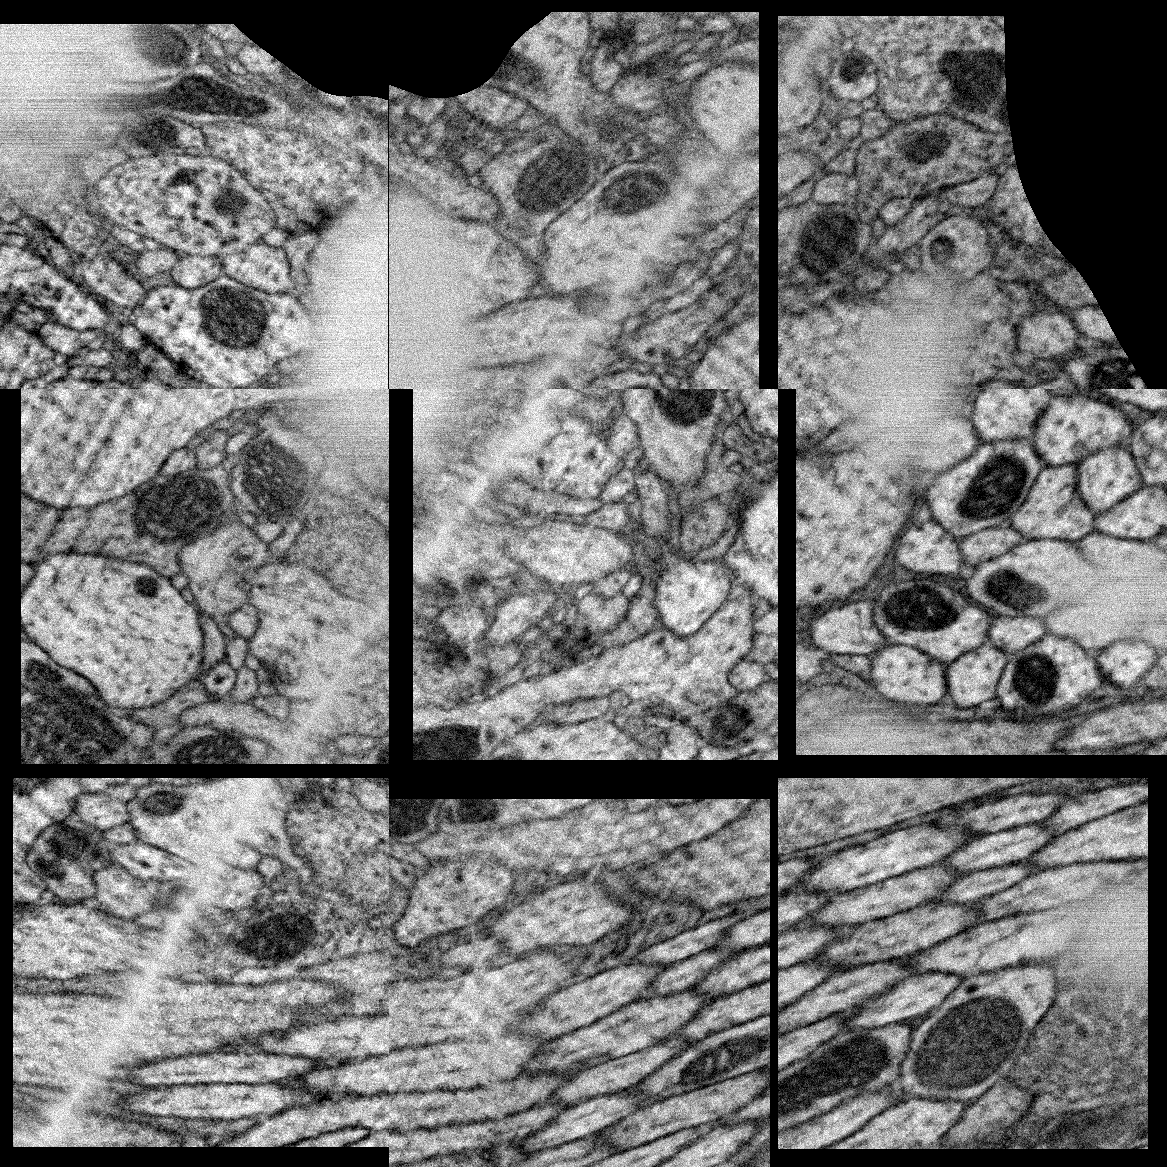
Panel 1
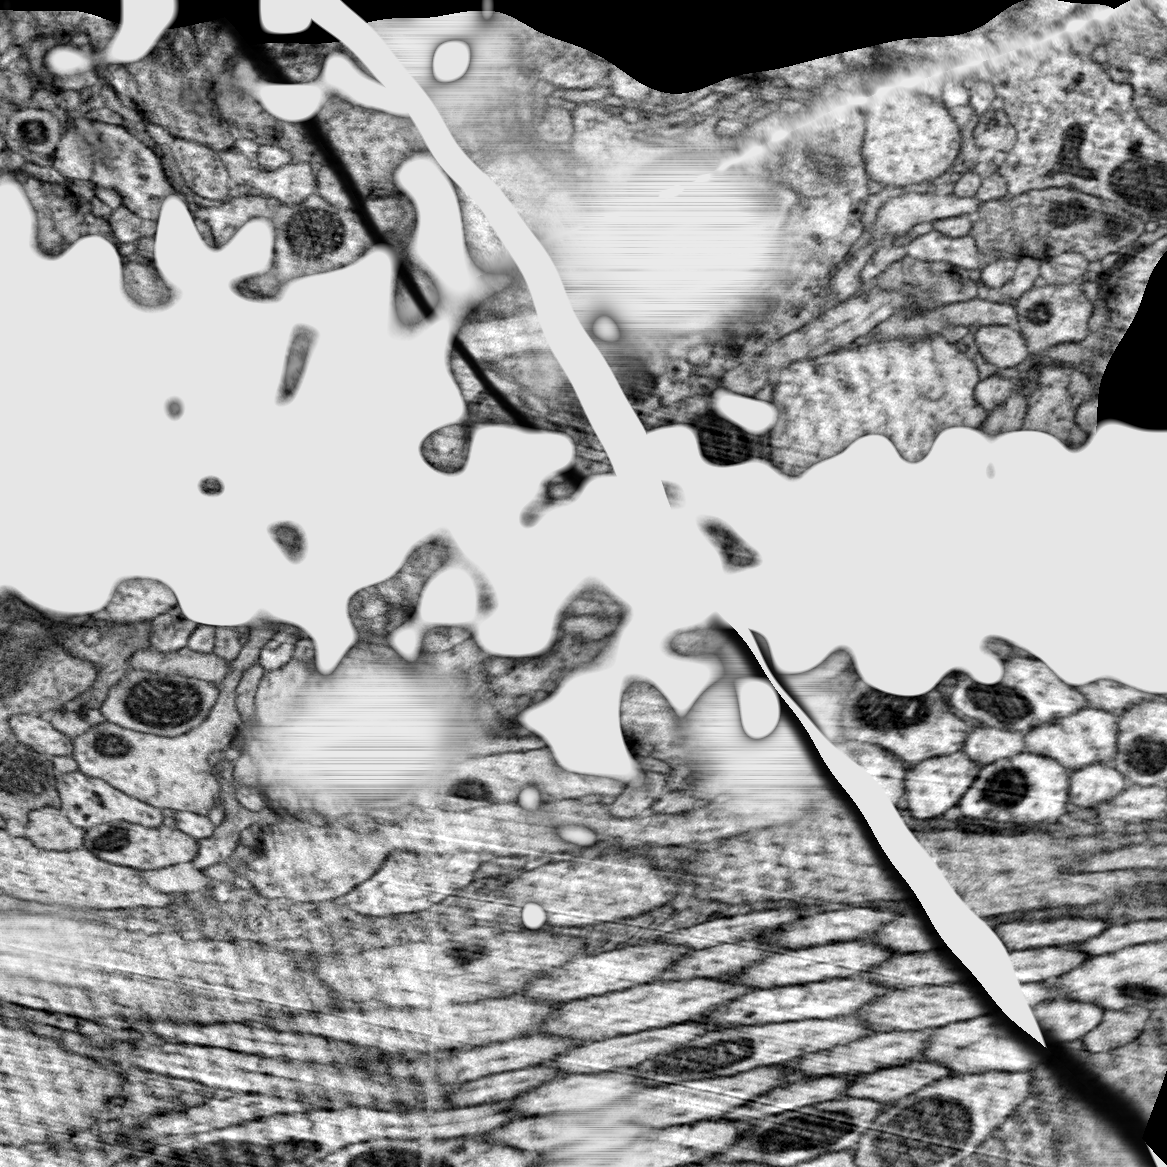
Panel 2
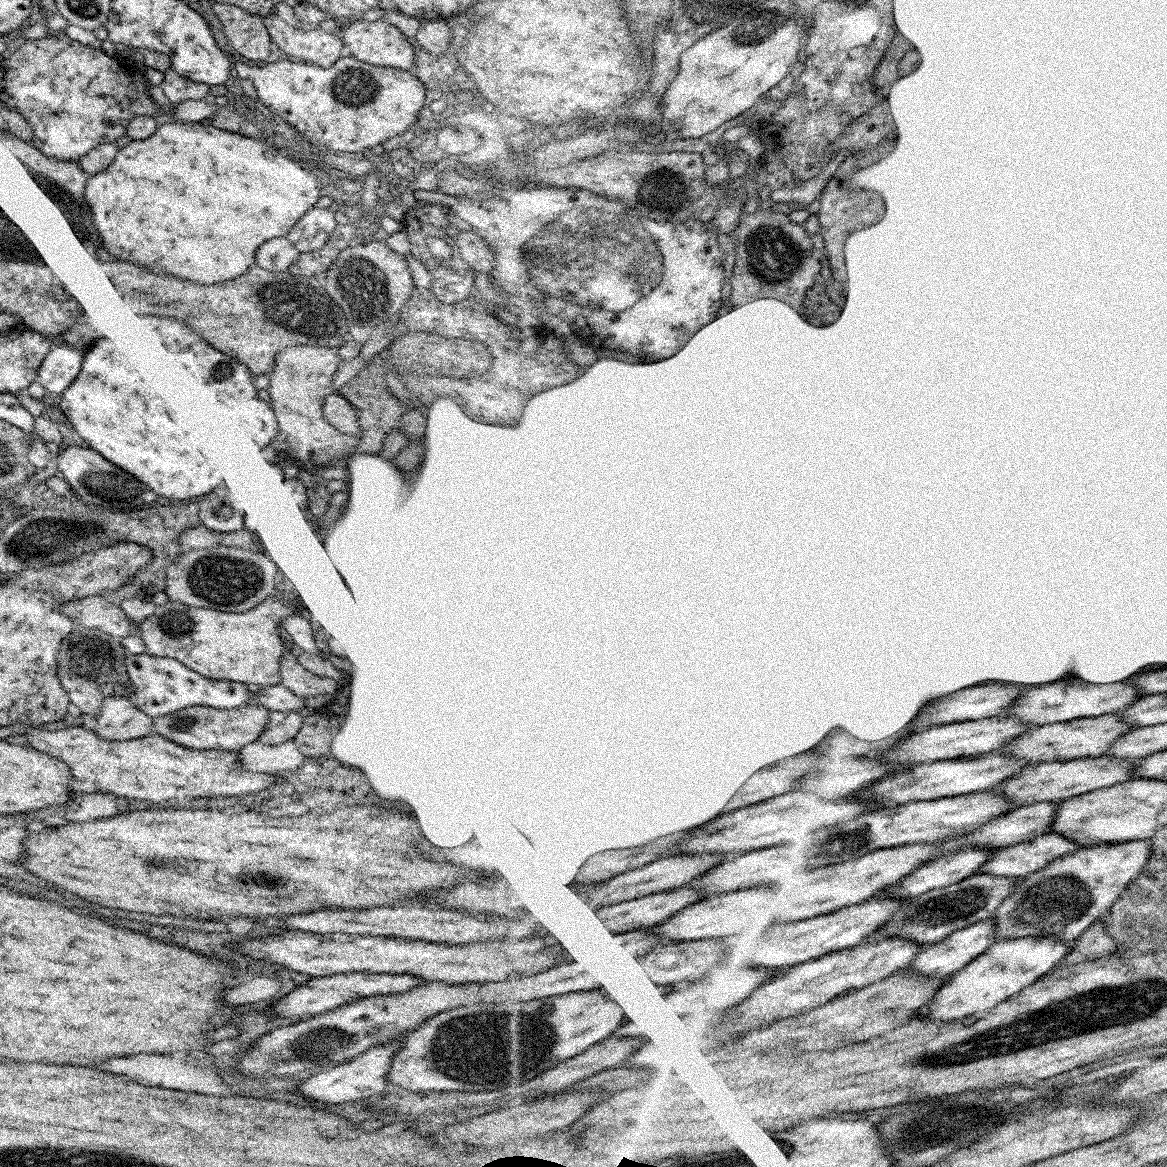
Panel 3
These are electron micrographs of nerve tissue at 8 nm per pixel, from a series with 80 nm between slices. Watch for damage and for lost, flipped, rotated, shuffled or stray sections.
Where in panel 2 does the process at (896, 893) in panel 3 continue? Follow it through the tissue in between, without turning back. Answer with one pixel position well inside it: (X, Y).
(796, 1096)

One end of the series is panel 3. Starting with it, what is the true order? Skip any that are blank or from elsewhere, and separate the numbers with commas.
3, 2, 1

